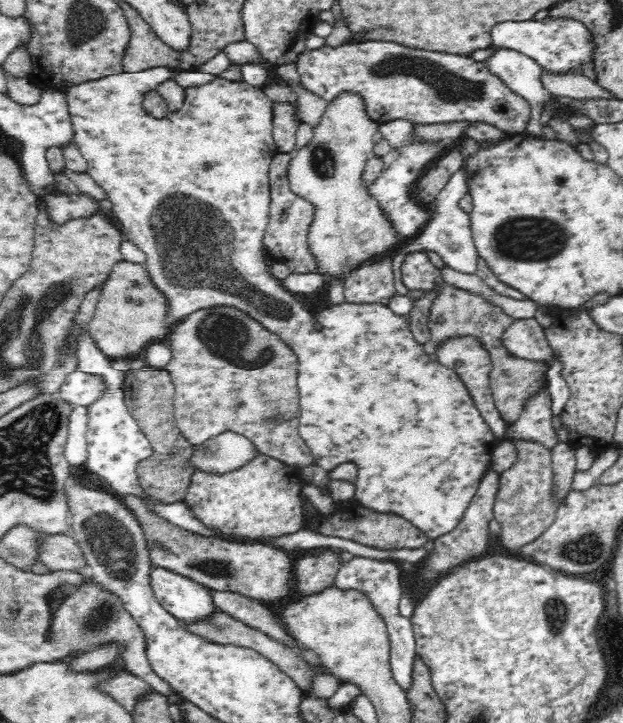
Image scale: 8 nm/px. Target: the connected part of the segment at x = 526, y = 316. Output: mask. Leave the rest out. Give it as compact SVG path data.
M452 268L440 270L440 272L442 272L442 278L446 280L448 286L456 286L460 290L468 290L472 294L486 298L496 308L506 312L506 316L510 316L512 320L530 320L536 316L536 310L538 310L536 302L532 302L532 300L522 302L522 300L502 296L496 290L492 290L492 286L488 286L478 274L464 274L464 272L456 272Z

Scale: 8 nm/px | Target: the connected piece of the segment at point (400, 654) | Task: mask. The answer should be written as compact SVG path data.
M354 556L352 560L342 564L334 586L338 586L340 590L356 588L356 590L364 592L372 600L376 612L380 612L380 616L384 616L384 622L386 622L388 634L390 634L390 642L392 642L392 650L390 650L392 678L404 690L408 690L410 684L412 684L412 664L414 664L414 656L416 656L416 636L414 636L414 628L412 628L412 618L402 616L402 612L400 612L400 598L402 598L404 588L406 588L404 580L406 580L404 570L400 568L400 562L396 562L396 560L372 558L372 556Z

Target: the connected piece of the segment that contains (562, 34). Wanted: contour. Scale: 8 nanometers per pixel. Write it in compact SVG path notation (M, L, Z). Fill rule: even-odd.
M544 18L544 20L526 20L526 22L498 22L492 28L492 44L494 48L510 48L518 50L530 58L534 58L544 70L550 72L580 72L582 62L592 62L592 52L596 44L590 38L590 30L574 20L574 18Z

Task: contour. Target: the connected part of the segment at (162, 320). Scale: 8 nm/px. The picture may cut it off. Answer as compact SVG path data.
M120 262L114 266L110 278L104 282L98 308L88 328L98 350L116 360L132 360L132 354L144 350L146 346L166 342L166 336L172 330L166 322L166 300L150 282L146 266L134 262Z

